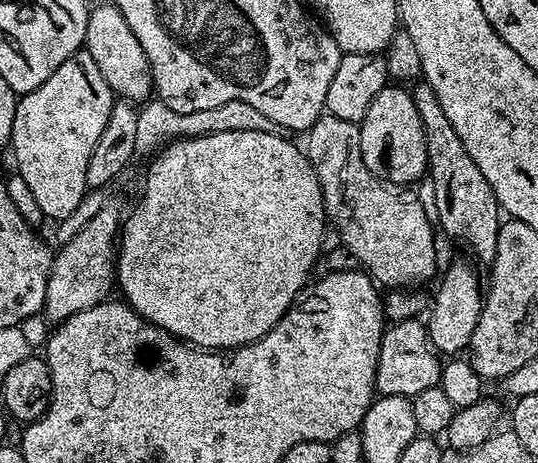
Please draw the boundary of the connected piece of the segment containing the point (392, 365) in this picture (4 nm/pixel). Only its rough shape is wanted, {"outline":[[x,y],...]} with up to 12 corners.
{"outline":[[418,318],[383,332],[375,389],[413,397],[443,368]]}

